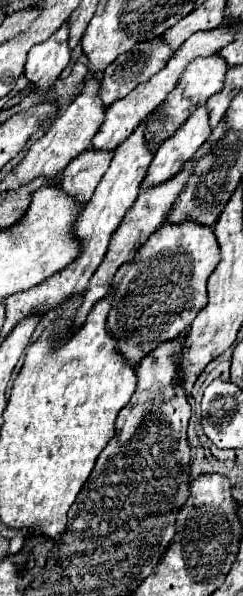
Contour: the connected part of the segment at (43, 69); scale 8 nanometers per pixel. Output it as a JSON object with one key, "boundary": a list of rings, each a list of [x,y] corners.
{"boundary":[[[63,24],[55,36],[31,48],[25,64],[25,76],[35,86],[37,94],[47,94],[69,64],[67,36],[67,24]]]}

